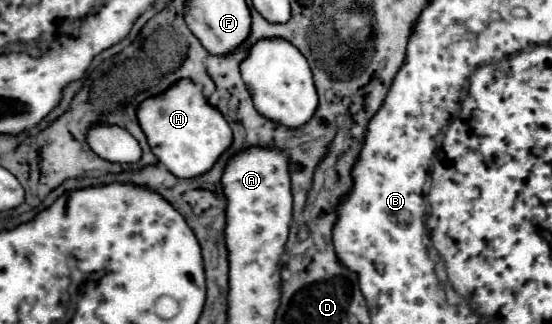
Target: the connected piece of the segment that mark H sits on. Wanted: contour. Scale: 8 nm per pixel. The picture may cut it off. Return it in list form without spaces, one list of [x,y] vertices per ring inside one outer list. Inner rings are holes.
[[[179,80],[163,96],[145,100],[137,116],[153,154],[177,178],[193,178],[209,172],[219,156],[233,144],[233,132],[227,120],[209,106],[201,88],[191,80]]]

